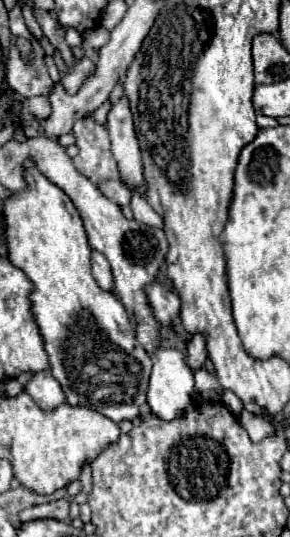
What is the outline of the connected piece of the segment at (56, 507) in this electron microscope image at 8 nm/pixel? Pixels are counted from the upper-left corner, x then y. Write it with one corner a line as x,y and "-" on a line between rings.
58,499
46,505
36,505
30,509
24,509
18,519
20,521
32,521
32,519
60,519
66,521
68,519
68,511
70,511
70,501
68,499

